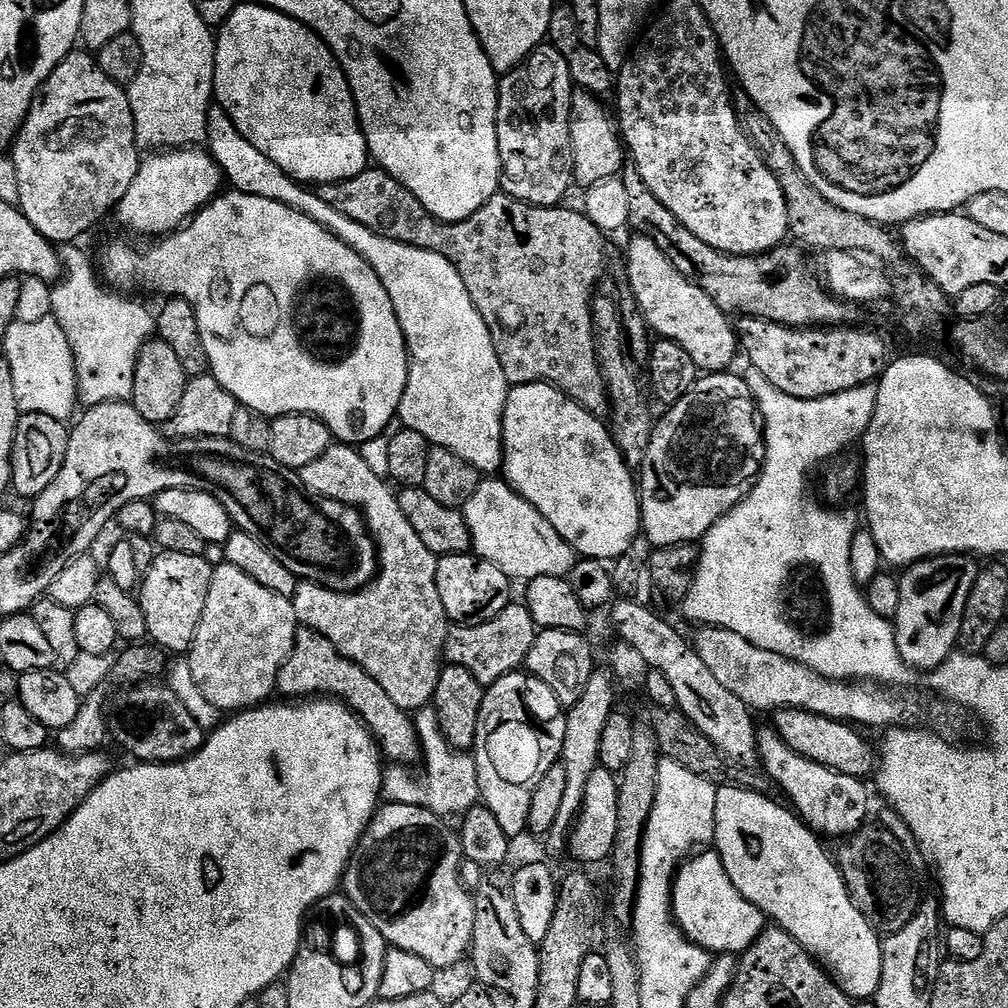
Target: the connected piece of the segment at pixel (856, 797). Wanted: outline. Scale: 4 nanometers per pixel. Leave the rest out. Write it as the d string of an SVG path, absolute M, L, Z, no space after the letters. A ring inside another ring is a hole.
M771 726L761 727L757 731L756 751L759 763L764 763L763 771L767 779L776 780L777 786L792 799L791 807L813 832L824 838L847 838L865 827L867 820L864 819L868 816L868 788L861 777L842 774L810 758L802 758L802 754L790 750L790 746L782 742L776 729Z

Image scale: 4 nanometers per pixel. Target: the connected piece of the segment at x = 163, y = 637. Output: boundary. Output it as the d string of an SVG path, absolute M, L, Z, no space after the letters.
M160 552L157 557L149 566L148 573L143 573L138 588L138 601L148 627L147 635L156 639L155 643L165 653L184 654L196 637L196 627L200 624L202 610L206 606L206 594L210 590L213 567L207 564L203 556L194 554Z

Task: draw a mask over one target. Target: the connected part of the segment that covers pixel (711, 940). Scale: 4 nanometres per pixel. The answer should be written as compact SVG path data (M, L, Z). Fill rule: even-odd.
M704 850L696 855L681 863L676 879L672 881L672 915L676 925L688 941L705 948L709 954L742 954L764 933L766 917L758 906L751 904L736 889L734 882L730 882L730 874L726 874L726 866L720 861L719 852Z

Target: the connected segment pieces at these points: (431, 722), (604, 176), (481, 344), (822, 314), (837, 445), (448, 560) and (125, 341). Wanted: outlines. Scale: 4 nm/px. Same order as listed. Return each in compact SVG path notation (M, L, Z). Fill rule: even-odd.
M417 711L414 723L419 734L424 776L418 783L409 769L402 766L389 767L381 783L381 797L387 803L418 805L442 818L449 818L452 814L463 815L477 805L480 797L475 757L469 753L457 752L449 746L441 732L440 723L436 721L435 711Z
M573 91L570 146L572 147L572 174L581 189L588 189L603 180L615 180L626 164L626 149L615 119L608 117L601 101L590 92ZM625 160L625 161L624 161Z
M212 106L208 109L207 151L220 167L223 179L228 180L235 191L242 194L254 194L254 198L270 198L270 202L282 202L302 214L306 218L314 218L327 232L332 232L350 250L354 250L378 274L382 286L392 303L392 313L400 324L404 341L408 347L408 385L402 394L402 402L398 413L403 427L422 434L429 445L445 448L458 458L470 462L482 474L496 474L504 467L504 407L510 391L506 374L502 374L502 362L498 362L498 354L494 350L494 342L482 314L474 306L470 294L466 290L466 282L462 282L462 274L442 254L434 254L430 250L415 248L397 240L380 236L346 218L334 206L326 206L322 202L319 191L309 190L305 185L291 180L286 173L262 150L254 150L248 139L234 126L234 122L223 108Z
M635 166L625 167L622 179L630 209L628 228L637 236L650 238L650 242L654 242L658 250L674 262L678 274L706 290L723 312L741 312L741 317L784 324L787 328L838 328L857 323L857 309L826 290L817 269L815 272L804 261L804 252L799 247L771 248L761 256L730 256L719 252L690 234L690 230L686 230L686 226L682 226L682 222L678 222L678 218L674 218L658 198L654 198Z
M748 366L745 369L742 372L744 381L746 386L750 386L752 397L756 400L756 407L764 422L764 467L761 468L760 476L750 490L748 497L738 506L734 506L734 510L730 510L725 514L704 536L702 543L699 545L700 563L696 566L696 577L690 586L690 594L682 605L685 618L693 620L696 626L725 628L734 634L742 634L742 638L746 638L746 642L750 642L762 650L770 650L774 654L782 654L786 658L790 658L794 663L800 663L810 670L816 671L818 675L822 675L828 680L837 682L871 682L877 686L900 686L896 684L910 683L914 672L913 669L909 668L908 663L904 661L902 654L898 654L896 629L893 621L880 617L871 609L870 605L867 604L867 598L862 591L861 585L856 583L852 573L850 546L852 545L854 534L858 531L855 514L852 512L835 512L832 509L835 507L825 506L823 503L820 503L821 505L815 504L808 497L808 479L811 478L812 471L819 466L820 460L833 459L832 461L835 461L837 459L835 456L839 452L846 451L855 440L857 443L863 437L864 431L870 426L870 418L874 414L874 406L878 402L876 384L863 384L862 386L854 386L854 390L842 390L842 394L803 400L778 390L778 386L771 384L766 378L766 374L762 374L756 368Z
M475 554L463 556L441 556L436 561L436 581L438 582L438 598L442 598L442 606L446 610L449 621L453 625L469 628L482 622L490 622L507 604L513 603L513 581L508 579L498 566L488 560L481 560Z
M80 246L59 249L62 275L52 288L52 316L66 334L66 342L70 342L76 363L79 403L91 406L131 401L138 354L142 346L157 335L157 317L152 312L148 313L138 301L132 300L136 298L117 294L105 287L94 271L93 257L91 260L82 249L76 247Z

